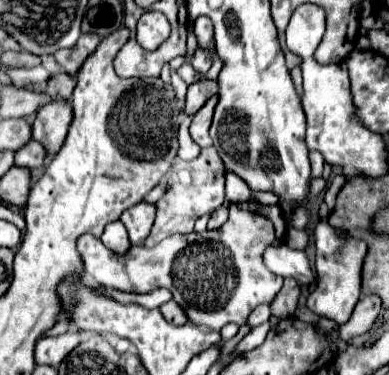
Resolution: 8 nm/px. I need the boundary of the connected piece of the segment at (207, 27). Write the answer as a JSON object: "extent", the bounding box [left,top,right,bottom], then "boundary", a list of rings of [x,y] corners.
{"extent":[193,17,214,47],"boundary":[[[197,17],[193,25],[195,25],[195,33],[197,33],[197,39],[199,39],[199,45],[201,45],[201,47],[207,47],[209,41],[214,40],[211,19],[209,19],[209,17]]]}

